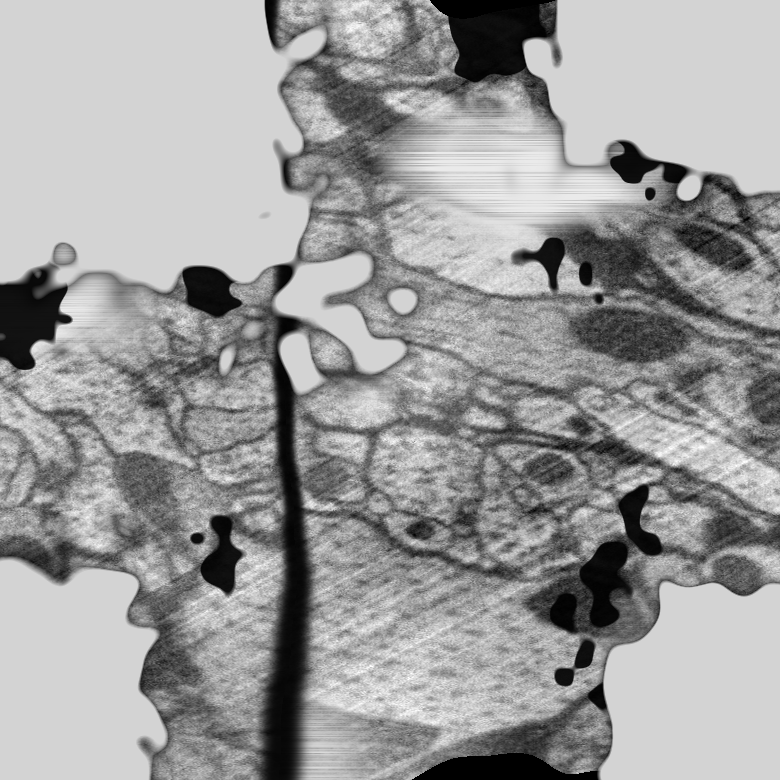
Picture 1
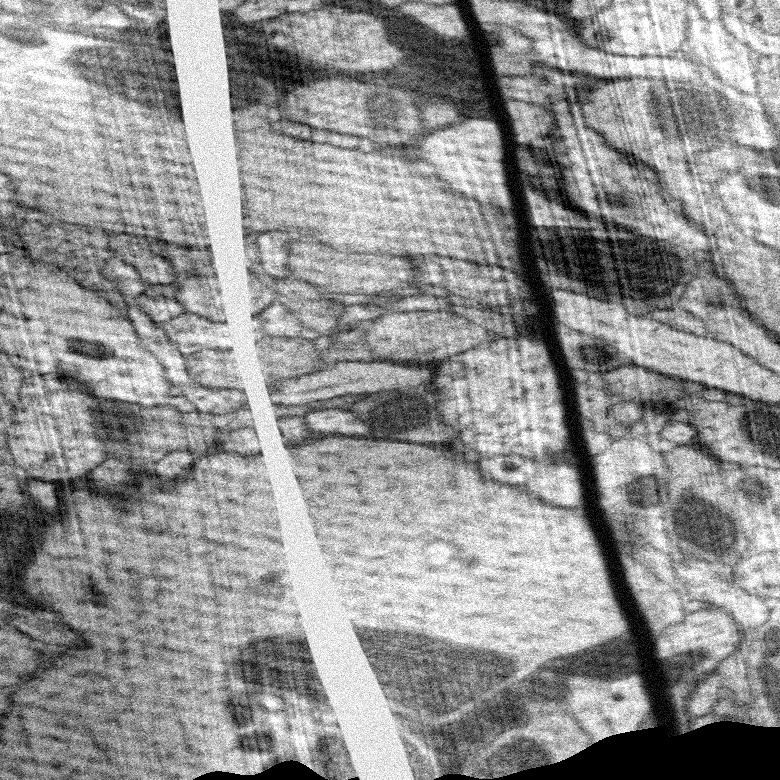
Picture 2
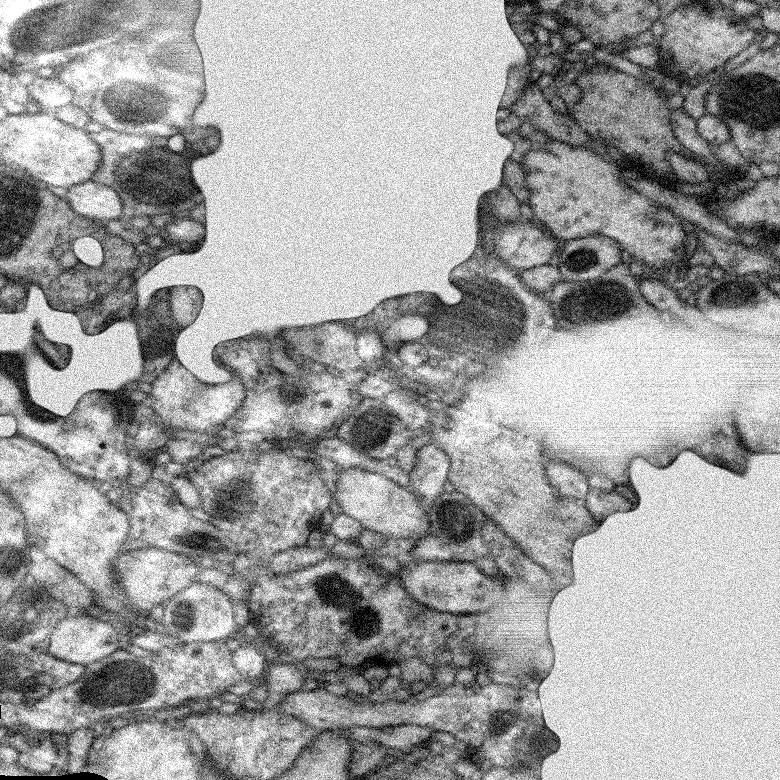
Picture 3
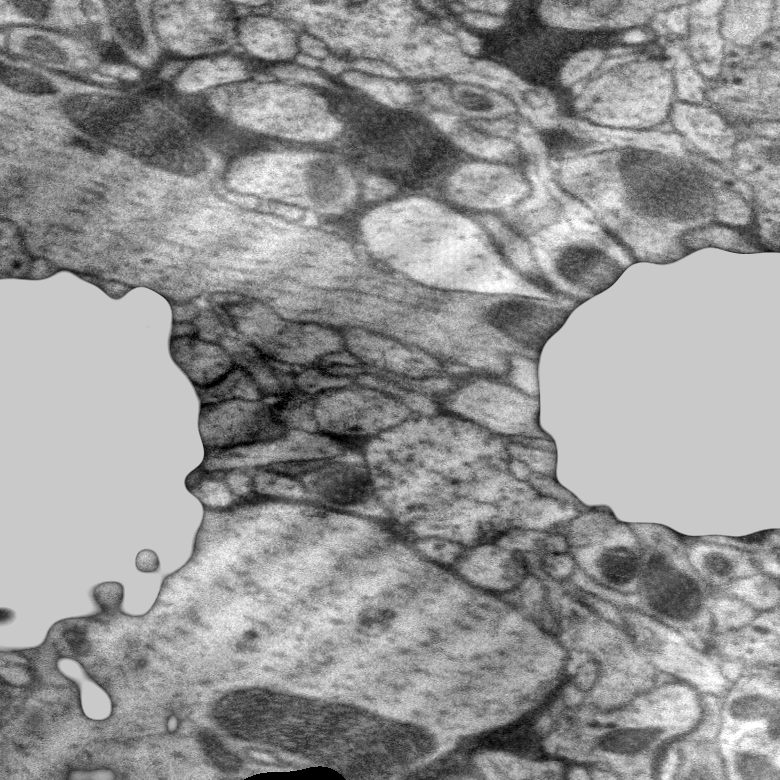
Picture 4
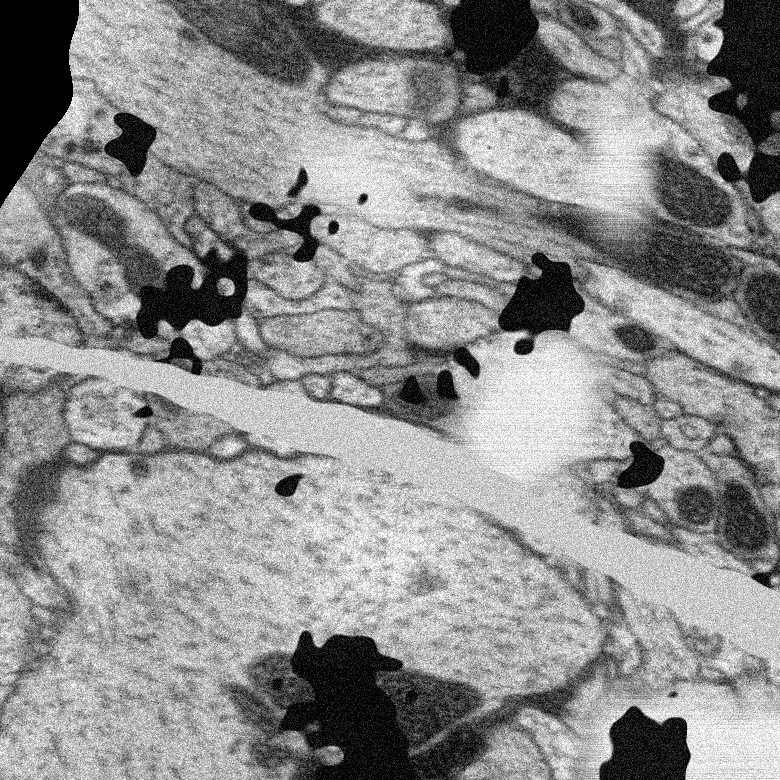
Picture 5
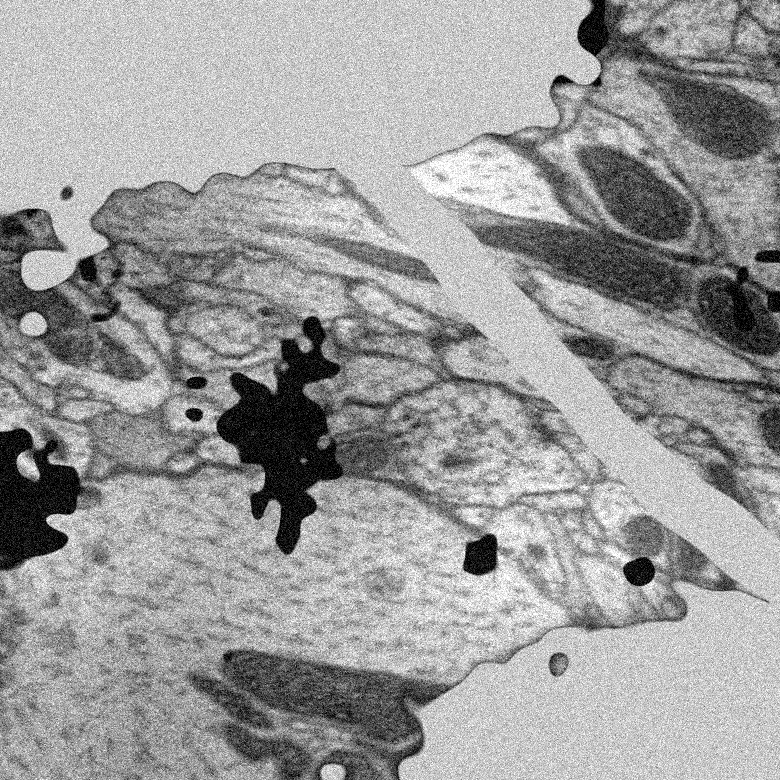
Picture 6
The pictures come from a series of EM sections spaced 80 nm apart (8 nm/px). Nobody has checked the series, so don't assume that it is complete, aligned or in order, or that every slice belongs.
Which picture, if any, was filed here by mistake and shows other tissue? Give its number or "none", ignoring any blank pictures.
3

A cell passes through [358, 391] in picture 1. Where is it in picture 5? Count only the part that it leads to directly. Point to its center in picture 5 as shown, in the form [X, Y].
[438, 324]

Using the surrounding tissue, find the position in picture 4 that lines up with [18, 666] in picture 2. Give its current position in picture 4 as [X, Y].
[7, 711]

